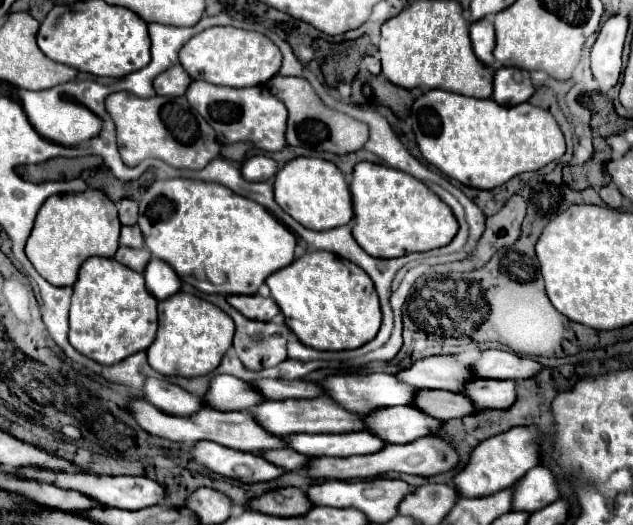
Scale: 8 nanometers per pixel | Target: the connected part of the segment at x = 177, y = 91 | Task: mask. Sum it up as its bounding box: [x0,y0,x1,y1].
[154,65,192,97]

